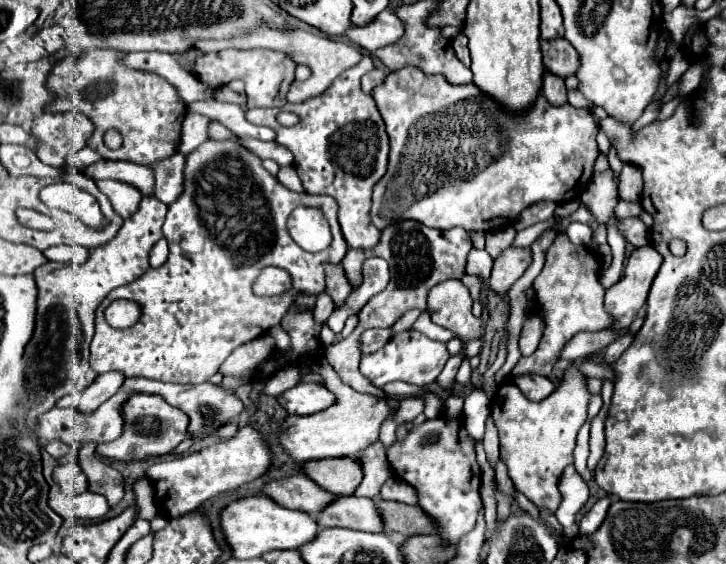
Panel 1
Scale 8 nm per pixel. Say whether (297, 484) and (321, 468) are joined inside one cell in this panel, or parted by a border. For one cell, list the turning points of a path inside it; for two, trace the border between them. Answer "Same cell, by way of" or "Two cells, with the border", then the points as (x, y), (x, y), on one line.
Two cells, with the border (301, 472), (314, 481), (316, 485), (324, 488), (324, 491), (332, 492), (338, 497)

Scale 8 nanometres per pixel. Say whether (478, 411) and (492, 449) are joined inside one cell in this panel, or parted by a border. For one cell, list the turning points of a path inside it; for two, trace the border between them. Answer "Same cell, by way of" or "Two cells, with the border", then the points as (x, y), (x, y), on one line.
Two cells, with the border (482, 441), (486, 433), (487, 419), (489, 415), (491, 415)

